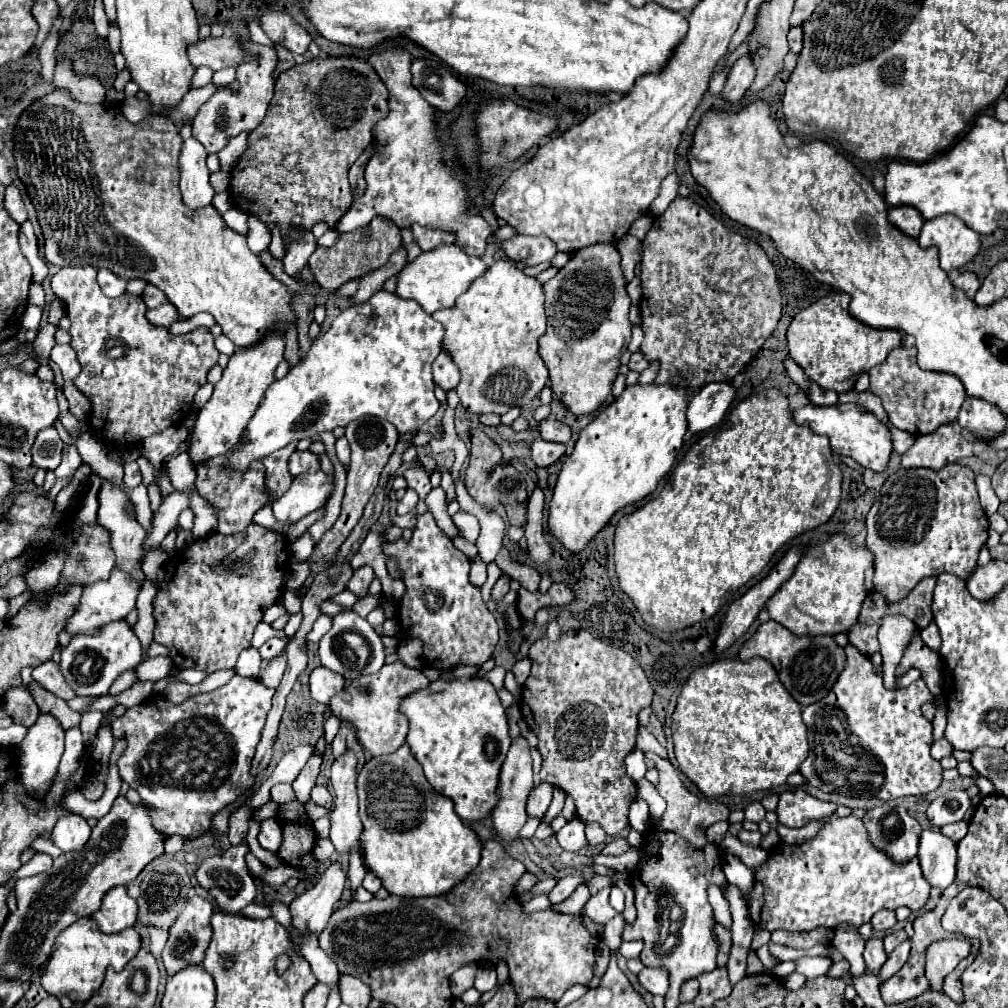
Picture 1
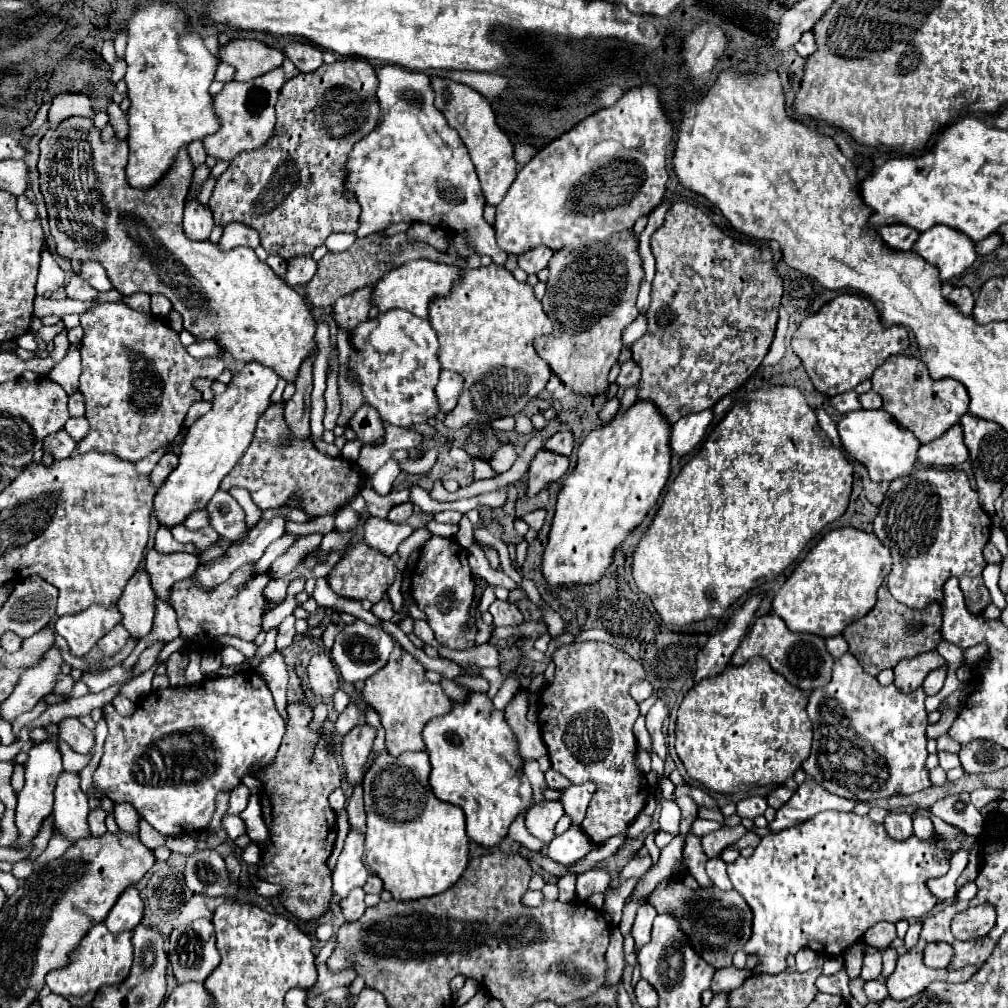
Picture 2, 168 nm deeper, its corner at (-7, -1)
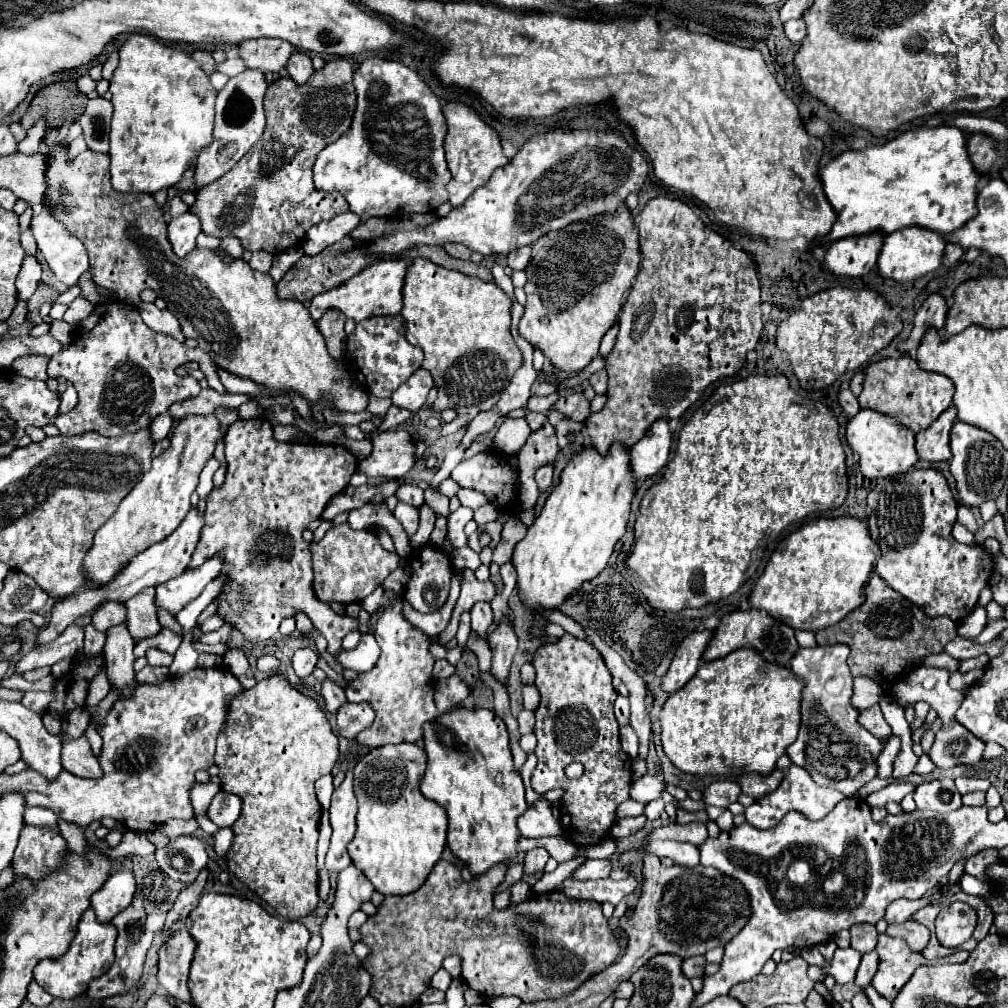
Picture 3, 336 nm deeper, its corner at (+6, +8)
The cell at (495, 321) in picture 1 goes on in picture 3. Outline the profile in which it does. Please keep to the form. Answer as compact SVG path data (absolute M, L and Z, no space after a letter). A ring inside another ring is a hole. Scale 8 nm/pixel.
M416 257L410 261L410 267L404 277L402 301L404 307L400 315L406 323L406 341L418 345L424 351L422 369L432 375L434 385L438 389L438 397L434 401L432 411L440 413L444 409L454 409L458 413L452 423L444 423L440 429L440 435L450 435L470 423L478 413L492 409L498 403L504 387L510 383L514 371L522 365L522 353L510 333L512 301L502 293L496 283L486 283L482 279L450 271L424 257Z

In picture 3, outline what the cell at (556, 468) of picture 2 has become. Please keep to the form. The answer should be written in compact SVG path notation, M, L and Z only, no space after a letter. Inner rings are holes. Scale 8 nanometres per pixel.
M540 467L536 471L536 483L538 483L538 491L546 491L552 485L552 469L554 467Z

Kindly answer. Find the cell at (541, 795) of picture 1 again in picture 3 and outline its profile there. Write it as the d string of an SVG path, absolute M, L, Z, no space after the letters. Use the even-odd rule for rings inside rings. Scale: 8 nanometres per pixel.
M538 799L528 807L528 811L518 817L518 831L522 837L546 837L546 835L560 835L560 821L552 817L550 803L546 799Z

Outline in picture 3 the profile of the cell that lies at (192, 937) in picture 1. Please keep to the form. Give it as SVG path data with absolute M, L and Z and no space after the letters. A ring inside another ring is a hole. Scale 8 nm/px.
M184 925L182 931L168 937L158 951L158 955L160 955L160 963L158 963L160 987L170 997L190 1003L192 1007L196 1007L196 1005L190 999L190 991L188 991L186 983L188 983L190 963L194 957L194 947L196 947L196 943L194 943L194 939L190 939L188 925Z

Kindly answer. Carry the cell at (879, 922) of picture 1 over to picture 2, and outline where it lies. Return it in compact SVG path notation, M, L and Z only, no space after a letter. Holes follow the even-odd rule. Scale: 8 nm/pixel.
M877 922L875 926L871 926L867 932L865 932L865 942L869 946L877 946L877 948L887 948L893 940L895 940L895 924L893 922Z

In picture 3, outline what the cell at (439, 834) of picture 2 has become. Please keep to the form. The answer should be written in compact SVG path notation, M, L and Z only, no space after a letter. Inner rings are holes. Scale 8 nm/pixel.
M414 743L372 749L354 767L358 827L354 839L348 843L348 853L354 865L382 895L414 893L426 881L426 875L446 847L446 811L420 793L424 769L426 751Z

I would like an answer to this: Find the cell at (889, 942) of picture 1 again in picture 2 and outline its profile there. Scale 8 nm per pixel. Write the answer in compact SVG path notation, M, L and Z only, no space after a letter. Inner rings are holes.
M887 948L887 950L883 950L883 972L881 972L883 978L887 978L887 976L895 970L897 958L899 958L899 952L897 952L895 948Z

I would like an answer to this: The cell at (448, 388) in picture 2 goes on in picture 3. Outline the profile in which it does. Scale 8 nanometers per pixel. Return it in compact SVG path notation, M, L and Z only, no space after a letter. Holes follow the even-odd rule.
M418 369L404 385L400 385L392 393L390 401L392 401L392 405L408 409L410 413L418 413L418 409L422 409L430 389L432 389L430 373L426 373L426 369Z

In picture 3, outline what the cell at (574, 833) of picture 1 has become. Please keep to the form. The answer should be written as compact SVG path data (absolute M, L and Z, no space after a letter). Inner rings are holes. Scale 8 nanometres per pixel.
M532 849L526 853L524 857L524 875L534 875L534 873L542 873L546 861L550 859L546 849Z

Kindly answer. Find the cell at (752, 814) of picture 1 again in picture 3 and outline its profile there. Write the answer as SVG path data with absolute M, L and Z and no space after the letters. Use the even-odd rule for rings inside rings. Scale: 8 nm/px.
M714 781L710 783L704 793L702 793L702 803L704 805L716 805L716 807L728 807L730 803L734 803L740 795L740 787L734 781Z

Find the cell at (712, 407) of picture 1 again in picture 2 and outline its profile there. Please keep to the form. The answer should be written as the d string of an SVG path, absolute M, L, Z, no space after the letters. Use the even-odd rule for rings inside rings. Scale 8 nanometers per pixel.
M703 410L703 412L693 412L683 416L679 422L673 424L671 430L671 446L673 446L673 454L685 456L689 454L693 448L697 448L697 444L703 440L707 428L713 422L713 410Z

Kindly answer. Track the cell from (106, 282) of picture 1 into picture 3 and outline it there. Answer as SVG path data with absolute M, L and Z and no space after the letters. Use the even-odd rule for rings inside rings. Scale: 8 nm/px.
M48 209L32 217L30 229L54 275L68 287L74 287L78 277L88 269L88 253L82 241L70 235Z

